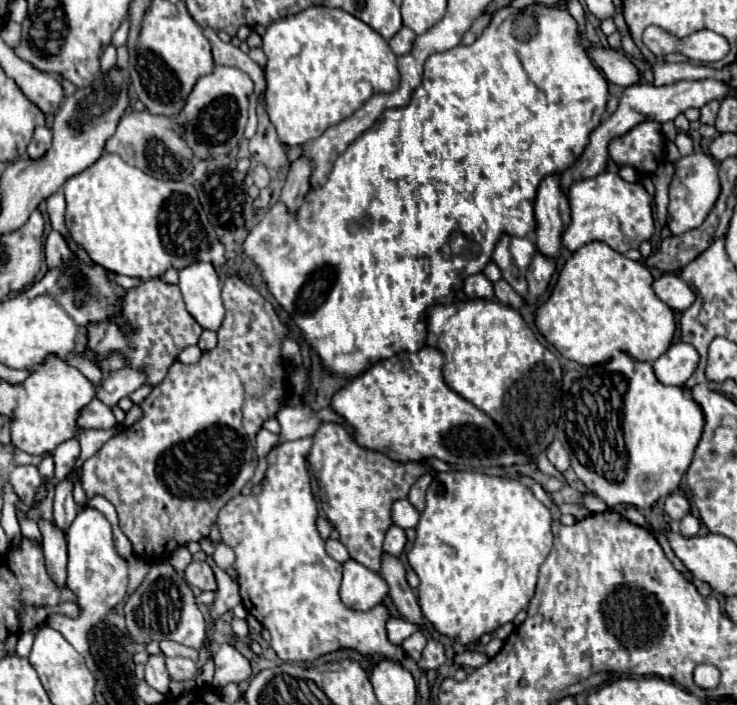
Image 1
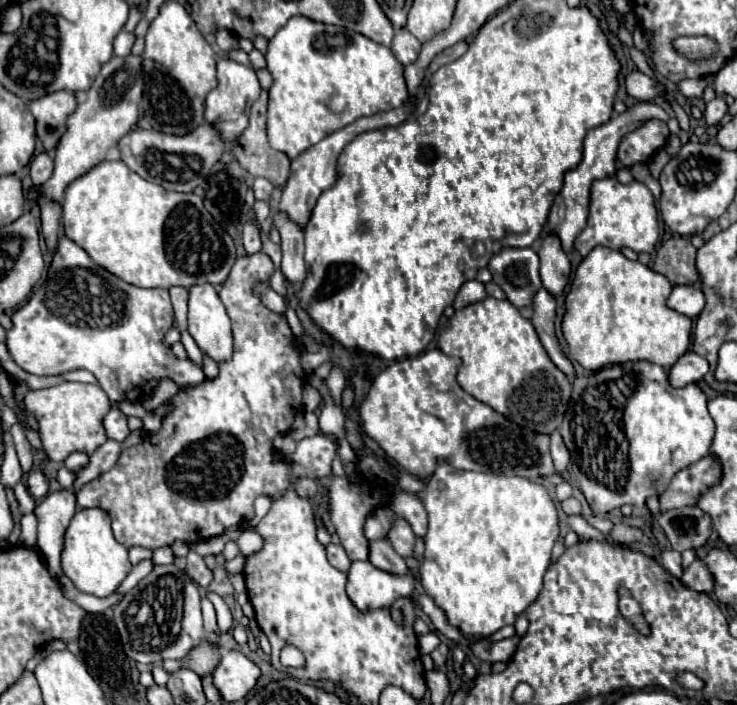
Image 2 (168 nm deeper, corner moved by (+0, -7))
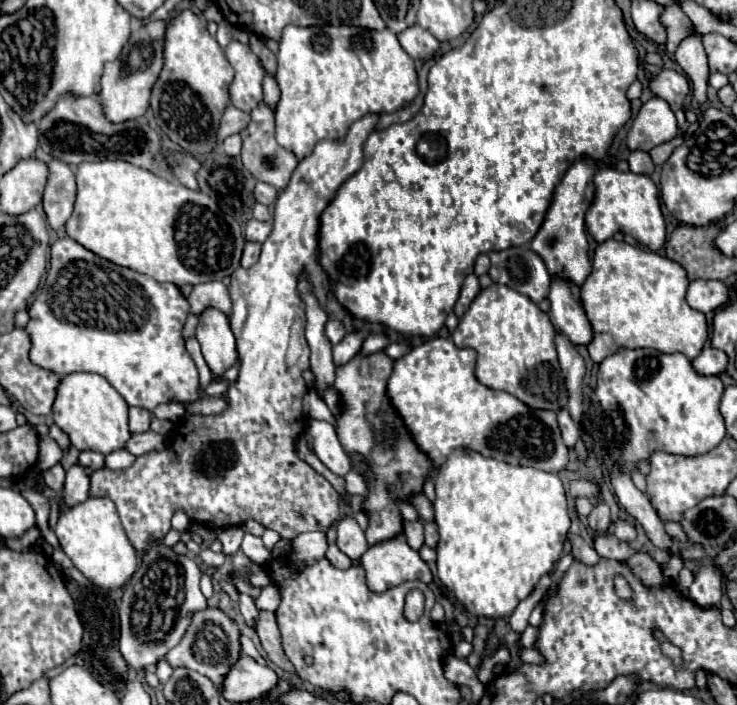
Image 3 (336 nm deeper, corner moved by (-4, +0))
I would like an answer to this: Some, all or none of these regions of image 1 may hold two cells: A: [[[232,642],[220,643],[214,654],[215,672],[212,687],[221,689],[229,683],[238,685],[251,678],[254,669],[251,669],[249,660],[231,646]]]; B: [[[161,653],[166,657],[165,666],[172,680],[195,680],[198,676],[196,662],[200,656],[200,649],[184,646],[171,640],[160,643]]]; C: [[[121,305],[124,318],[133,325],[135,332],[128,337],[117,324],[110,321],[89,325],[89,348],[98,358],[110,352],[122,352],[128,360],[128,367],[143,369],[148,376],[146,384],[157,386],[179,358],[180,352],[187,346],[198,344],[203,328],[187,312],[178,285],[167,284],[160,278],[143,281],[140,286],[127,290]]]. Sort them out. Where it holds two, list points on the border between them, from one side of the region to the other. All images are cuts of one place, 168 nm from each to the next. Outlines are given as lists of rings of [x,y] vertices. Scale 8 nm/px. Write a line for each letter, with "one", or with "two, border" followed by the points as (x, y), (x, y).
A: one
B: two, border (166, 657), (188, 657), (195, 662)
C: one

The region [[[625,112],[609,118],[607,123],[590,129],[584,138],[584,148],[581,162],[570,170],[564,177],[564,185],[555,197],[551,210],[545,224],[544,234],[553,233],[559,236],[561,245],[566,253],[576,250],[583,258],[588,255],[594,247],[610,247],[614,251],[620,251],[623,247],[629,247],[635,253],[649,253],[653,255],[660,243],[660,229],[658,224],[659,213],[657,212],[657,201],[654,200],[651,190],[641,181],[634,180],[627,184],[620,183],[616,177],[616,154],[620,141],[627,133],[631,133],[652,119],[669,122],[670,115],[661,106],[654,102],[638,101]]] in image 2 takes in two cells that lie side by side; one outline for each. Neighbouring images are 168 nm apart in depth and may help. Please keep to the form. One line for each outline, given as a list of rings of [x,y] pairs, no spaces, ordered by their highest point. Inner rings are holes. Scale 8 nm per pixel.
[[[638,101],[625,112],[609,118],[607,123],[590,129],[584,138],[584,148],[581,162],[570,170],[564,177],[564,185],[555,197],[545,224],[544,234],[553,233],[559,236],[561,245],[566,253],[574,251],[575,238],[586,226],[591,185],[595,180],[614,176],[616,172],[616,154],[620,141],[627,133],[631,133],[652,119],[669,122],[670,115],[654,102]]]
[[[615,175],[605,179],[595,180],[590,189],[588,216],[585,228],[577,235],[574,250],[583,258],[594,247],[610,247],[620,251],[629,247],[635,253],[649,253],[653,255],[660,243],[659,213],[657,201],[651,190],[641,181],[634,180],[627,184],[620,183]]]

